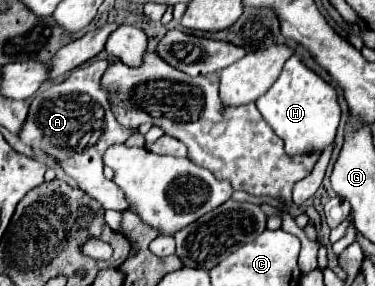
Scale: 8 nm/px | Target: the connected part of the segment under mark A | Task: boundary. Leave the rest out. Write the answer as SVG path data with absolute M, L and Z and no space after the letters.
M97 59L89 65L81 65L69 73L69 77L57 85L51 85L47 91L37 93L31 103L27 123L19 133L21 141L31 145L35 153L47 153L55 157L67 175L71 175L79 187L97 199L105 209L129 211L129 201L117 185L103 175L101 155L113 143L123 143L129 139L129 129L117 123L111 111L91 111L91 109L111 109L109 91L103 89L101 77L109 67L109 59Z

